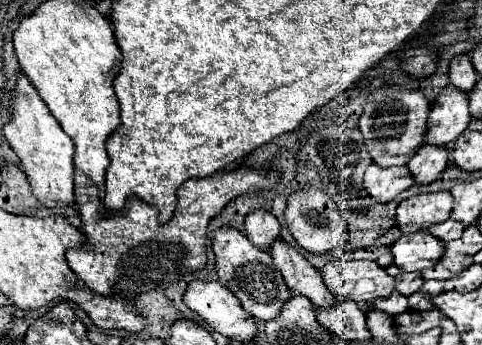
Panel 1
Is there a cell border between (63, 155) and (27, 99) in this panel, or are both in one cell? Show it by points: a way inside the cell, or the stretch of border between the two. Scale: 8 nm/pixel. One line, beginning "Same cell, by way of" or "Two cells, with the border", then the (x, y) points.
Same cell, by way of (41, 123)

